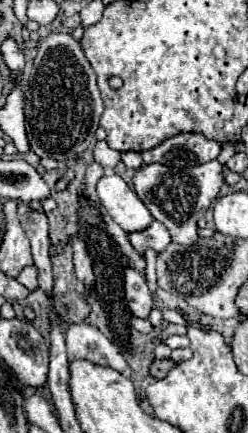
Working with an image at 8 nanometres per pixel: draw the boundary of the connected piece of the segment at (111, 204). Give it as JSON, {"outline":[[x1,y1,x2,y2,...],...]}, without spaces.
{"outline":[[117,174,103,176,97,184,97,194,101,204,107,208,111,218,125,232,143,232,151,226,153,216,139,200,139,196,125,184,125,180]]}

